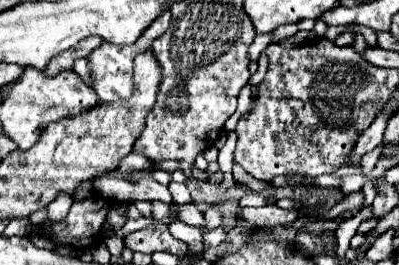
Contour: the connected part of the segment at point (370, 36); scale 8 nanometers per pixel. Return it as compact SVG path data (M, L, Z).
M352 24L346 27L345 32L361 33L370 47L377 46L376 33L371 28L362 25Z

